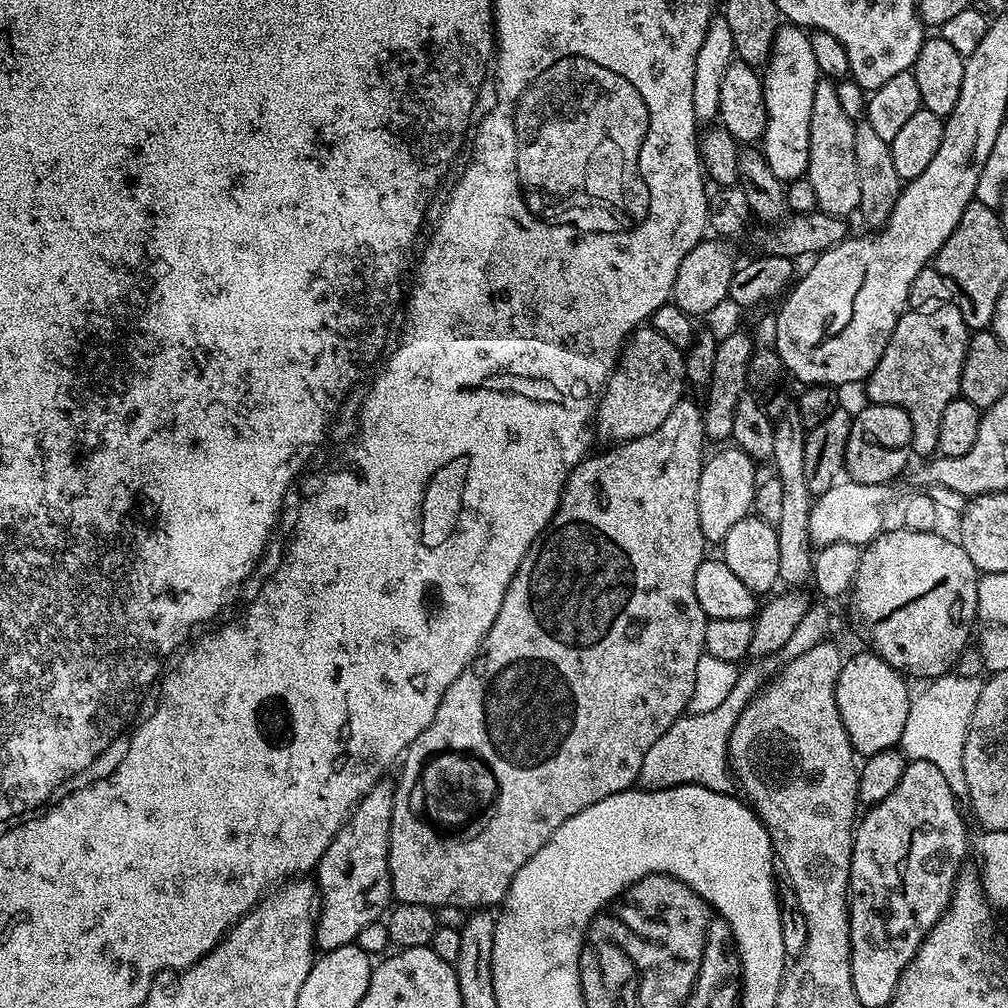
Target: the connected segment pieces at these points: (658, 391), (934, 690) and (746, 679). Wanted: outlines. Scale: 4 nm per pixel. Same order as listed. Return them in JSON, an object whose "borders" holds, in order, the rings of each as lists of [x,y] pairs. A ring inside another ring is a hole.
{"borders":[[[[651,326],[636,329],[624,345],[612,377],[604,386],[594,417],[594,432],[608,442],[623,442],[642,438],[642,434],[650,434],[650,430],[658,430],[666,418],[670,418],[670,410],[685,399],[686,366],[685,353],[670,338],[666,338]]],[[[945,674],[927,681],[920,693],[911,697],[912,705],[906,718],[906,730],[902,730],[899,747],[908,760],[931,762],[942,770],[950,790],[957,798],[968,795],[966,770],[962,766],[962,754],[966,750],[966,734],[978,694],[982,694],[984,680],[981,677],[964,678],[955,674]]],[[[764,658],[741,671],[734,690],[722,701],[722,706],[709,710],[707,714],[685,714],[677,718],[674,726],[650,746],[646,758],[642,758],[642,770],[638,781],[641,789],[657,792],[663,788],[673,788],[683,784],[706,786],[706,790],[726,792],[737,791],[736,777],[728,767],[728,743],[730,734],[742,714],[742,710],[752,701],[753,696],[764,687],[766,681],[777,671],[777,661]]]]}

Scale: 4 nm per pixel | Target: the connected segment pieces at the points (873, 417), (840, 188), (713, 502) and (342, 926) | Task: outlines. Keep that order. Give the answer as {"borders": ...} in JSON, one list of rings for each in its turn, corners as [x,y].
{"borders":[[[[865,403],[860,413],[852,416],[849,441],[846,442],[843,471],[847,479],[863,484],[891,485],[892,479],[907,466],[912,446],[910,414],[898,406]]],[[[821,82],[814,90],[814,110],[810,110],[810,162],[806,179],[814,188],[816,207],[827,216],[851,217],[860,207],[857,163],[854,158],[856,124],[838,100],[836,84]]],[[[729,447],[717,456],[709,455],[698,478],[698,518],[702,534],[708,542],[722,542],[737,522],[742,522],[742,518],[750,515],[756,502],[757,461],[744,453],[740,447]]],[[[391,783],[375,784],[353,808],[348,823],[340,827],[338,834],[326,848],[326,854],[322,854],[319,864],[314,869],[314,880],[320,893],[320,915],[316,918],[316,946],[321,953],[338,950],[338,946],[354,944],[358,934],[362,934],[366,926],[377,923],[393,903],[392,883],[388,873],[390,818],[394,810],[393,791]]]]}

